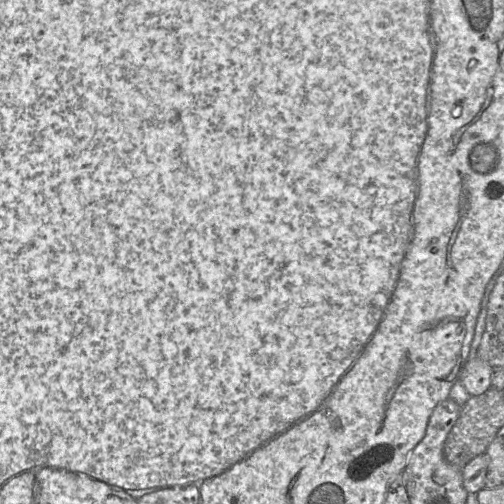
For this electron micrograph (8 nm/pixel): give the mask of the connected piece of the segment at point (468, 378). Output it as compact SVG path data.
M471 355L460 370L458 381L471 396L480 395L491 389L493 368L485 361Z

